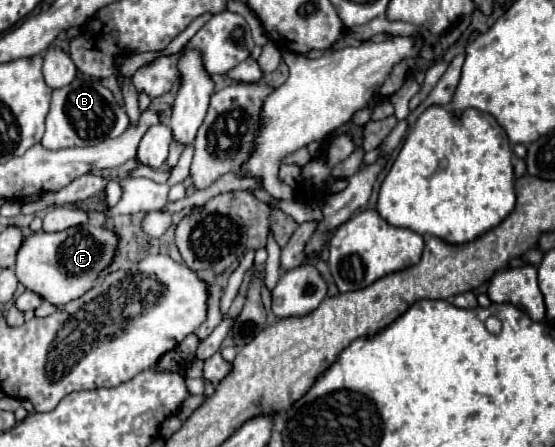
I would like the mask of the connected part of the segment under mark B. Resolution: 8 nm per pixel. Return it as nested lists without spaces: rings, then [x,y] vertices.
[[[77,75],[67,87],[53,91],[53,101],[45,125],[47,127],[41,145],[55,151],[65,147],[89,147],[105,139],[119,137],[129,127],[129,117],[117,103],[115,95],[107,87],[103,87],[99,79]]]

